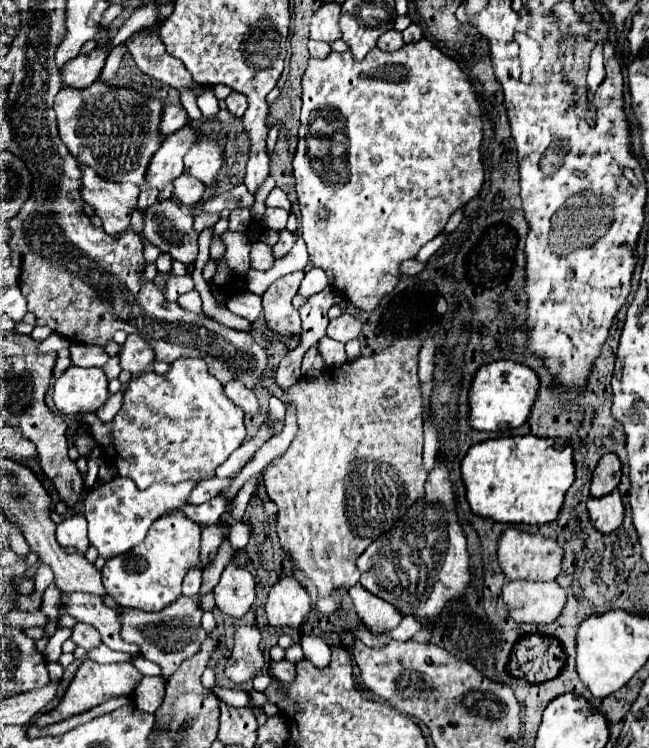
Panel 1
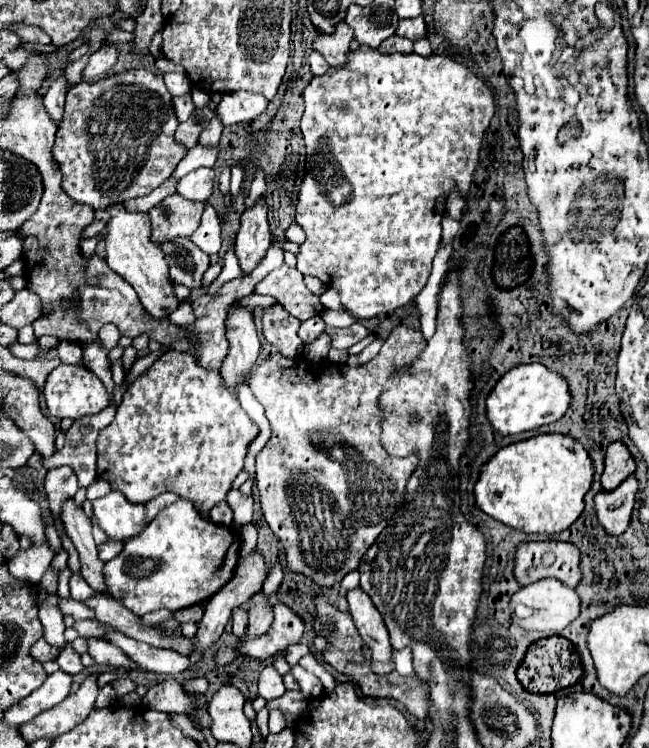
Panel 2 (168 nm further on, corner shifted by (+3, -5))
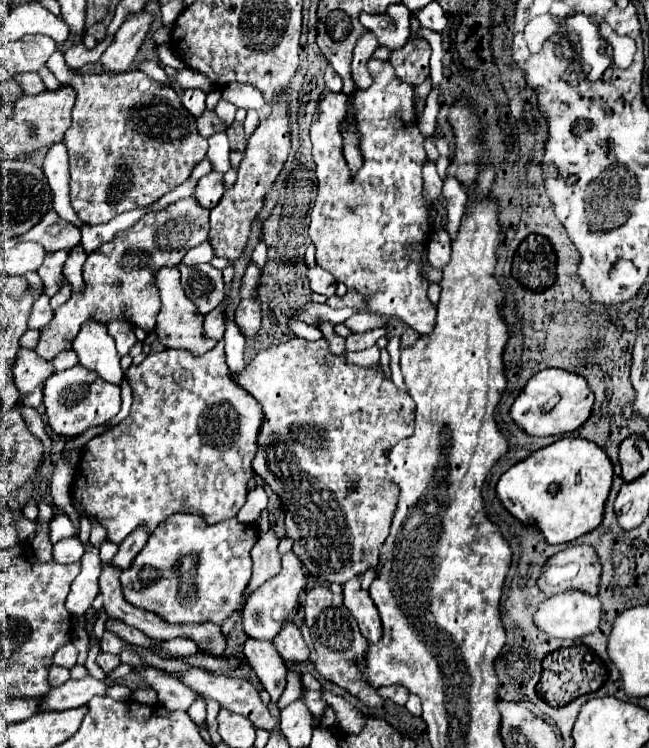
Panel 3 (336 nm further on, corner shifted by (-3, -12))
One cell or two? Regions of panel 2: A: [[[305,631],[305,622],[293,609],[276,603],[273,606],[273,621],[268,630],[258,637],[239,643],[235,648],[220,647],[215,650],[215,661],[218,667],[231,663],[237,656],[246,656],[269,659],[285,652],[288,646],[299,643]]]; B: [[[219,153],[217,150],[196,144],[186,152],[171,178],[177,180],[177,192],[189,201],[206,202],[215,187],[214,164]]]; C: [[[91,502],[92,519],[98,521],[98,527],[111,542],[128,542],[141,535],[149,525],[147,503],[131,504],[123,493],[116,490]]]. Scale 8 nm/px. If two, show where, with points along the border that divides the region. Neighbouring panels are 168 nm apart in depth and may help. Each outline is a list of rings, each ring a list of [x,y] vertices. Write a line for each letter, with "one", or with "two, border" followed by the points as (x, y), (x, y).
A: one
B: two, border (211, 168), (207, 166), (195, 168), (177, 180)
C: one

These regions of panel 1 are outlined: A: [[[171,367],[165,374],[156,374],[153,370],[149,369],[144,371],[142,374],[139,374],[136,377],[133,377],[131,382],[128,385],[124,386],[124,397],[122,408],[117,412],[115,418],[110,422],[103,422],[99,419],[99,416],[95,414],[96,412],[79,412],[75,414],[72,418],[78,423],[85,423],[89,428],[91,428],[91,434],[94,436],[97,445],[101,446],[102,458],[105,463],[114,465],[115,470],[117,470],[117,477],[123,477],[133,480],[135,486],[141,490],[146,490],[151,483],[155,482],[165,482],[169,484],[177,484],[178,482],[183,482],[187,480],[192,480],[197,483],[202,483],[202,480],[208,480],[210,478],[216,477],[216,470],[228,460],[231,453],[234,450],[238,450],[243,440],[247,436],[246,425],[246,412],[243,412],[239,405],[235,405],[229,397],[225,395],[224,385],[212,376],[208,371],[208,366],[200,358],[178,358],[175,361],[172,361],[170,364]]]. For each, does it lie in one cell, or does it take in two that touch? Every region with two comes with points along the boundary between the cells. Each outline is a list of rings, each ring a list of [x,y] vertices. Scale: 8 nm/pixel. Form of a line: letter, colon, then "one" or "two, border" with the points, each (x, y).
A: one

